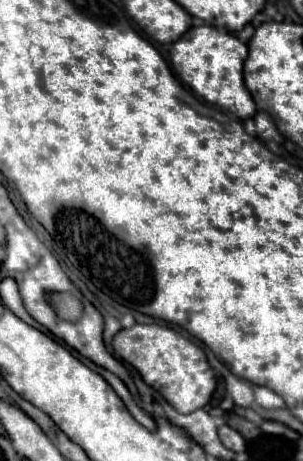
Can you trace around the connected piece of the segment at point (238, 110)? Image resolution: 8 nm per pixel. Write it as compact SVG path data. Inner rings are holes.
M211 25L191 27L171 47L171 65L175 73L205 101L217 105L237 119L255 117L255 101L251 99L243 81L243 61L247 59L247 45L231 33L221 33Z

